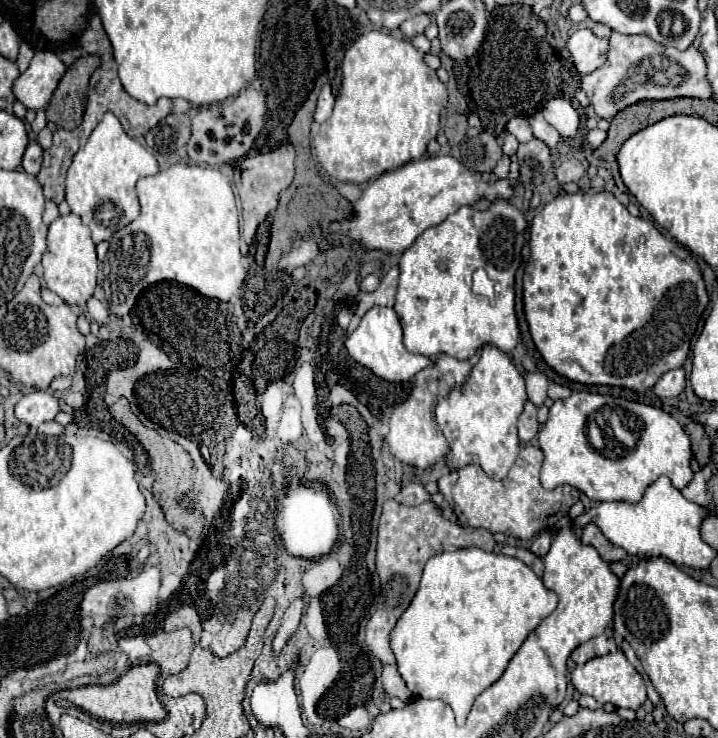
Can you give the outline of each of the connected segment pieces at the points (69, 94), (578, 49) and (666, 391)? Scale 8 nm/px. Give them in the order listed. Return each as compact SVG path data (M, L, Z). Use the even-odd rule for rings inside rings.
M88 55L77 59L59 81L51 103L47 105L47 119L63 129L75 129L85 111L87 103L87 87L91 73L99 67L99 57ZM87 73L87 77L83 77Z
M577 29L571 33L567 49L571 51L571 59L577 71L581 75L587 75L605 63L609 41L597 37L591 29Z
M671 369L661 375L661 379L655 383L653 391L657 397L677 397L685 389L685 371L683 369Z

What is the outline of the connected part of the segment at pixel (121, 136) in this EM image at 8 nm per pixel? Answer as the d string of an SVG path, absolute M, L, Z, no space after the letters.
M105 113L101 123L89 135L87 143L73 157L73 163L67 171L67 181L65 181L65 199L71 207L71 211L77 213L87 223L87 227L93 233L93 241L101 243L101 241L109 239L113 235L113 231L123 229L125 225L129 225L135 219L135 207L137 207L137 215L139 215L139 199L135 193L135 183L141 177L155 175L157 171L159 171L159 165L157 165L155 155L149 149L145 149L139 141L129 137L113 113Z

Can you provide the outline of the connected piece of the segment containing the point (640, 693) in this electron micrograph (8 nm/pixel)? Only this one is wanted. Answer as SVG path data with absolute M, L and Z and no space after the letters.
M621 651L607 653L607 655L601 655L601 657L589 659L585 665L577 667L571 673L571 683L573 683L573 687L579 693L591 695L599 703L613 703L615 707L639 709L645 703L645 699L647 699L645 681L641 677L641 673L637 673L637 669L627 661L627 657Z

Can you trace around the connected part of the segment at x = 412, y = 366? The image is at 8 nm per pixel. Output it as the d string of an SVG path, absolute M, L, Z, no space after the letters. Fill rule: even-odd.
M373 307L373 309L369 309L363 315L363 319L361 319L359 327L355 329L355 333L349 335L349 339L345 341L345 347L347 347L349 355L357 363L361 363L363 367L371 369L377 377L381 377L385 381L391 381L391 383L411 381L421 369L433 367L433 359L423 357L423 355L413 355L403 347L399 317L389 307Z

